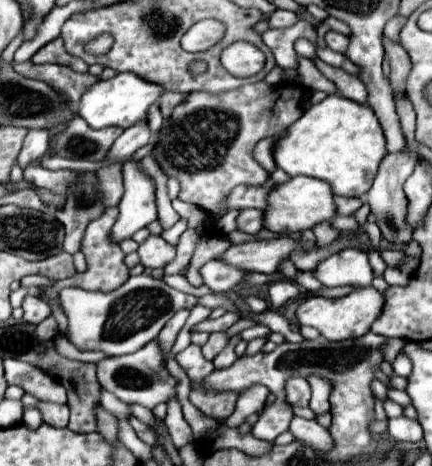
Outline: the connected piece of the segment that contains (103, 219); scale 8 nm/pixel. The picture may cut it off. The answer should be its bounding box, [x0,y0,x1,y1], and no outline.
[40,208,130,304]

